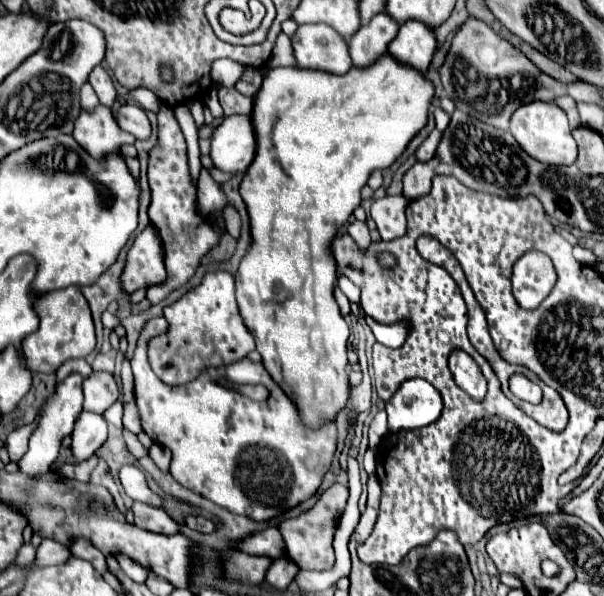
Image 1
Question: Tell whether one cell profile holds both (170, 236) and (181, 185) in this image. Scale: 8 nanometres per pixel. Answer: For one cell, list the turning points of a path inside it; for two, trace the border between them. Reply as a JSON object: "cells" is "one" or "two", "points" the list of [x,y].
{"cells":"one","points":[[186,208]]}

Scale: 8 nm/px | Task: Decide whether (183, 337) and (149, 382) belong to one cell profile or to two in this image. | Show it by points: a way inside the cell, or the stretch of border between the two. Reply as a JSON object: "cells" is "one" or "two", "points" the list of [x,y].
{"cells":"two","points":[[148,352],[149,363],[151,364],[152,370],[161,378],[161,381],[163,381],[163,383],[166,383],[167,385],[172,385]]}

